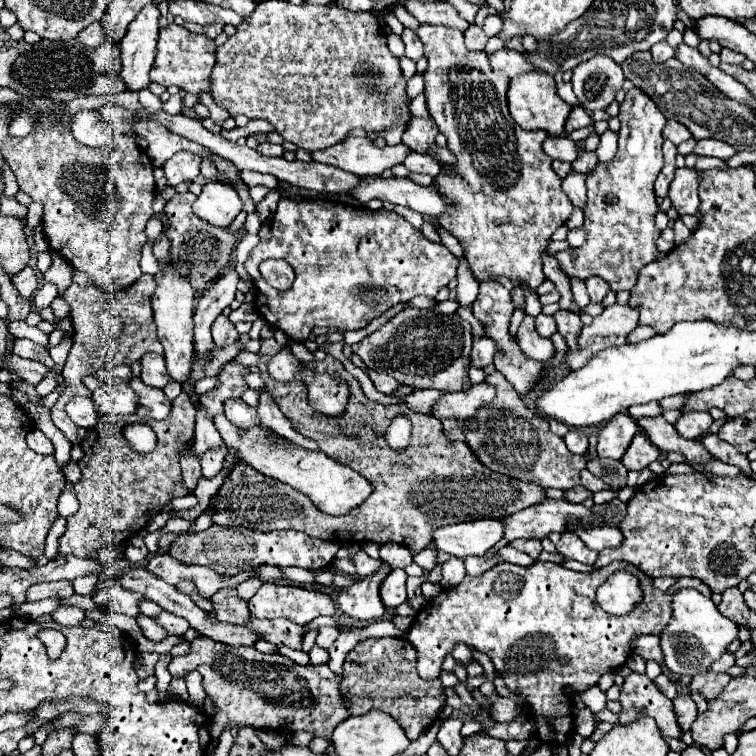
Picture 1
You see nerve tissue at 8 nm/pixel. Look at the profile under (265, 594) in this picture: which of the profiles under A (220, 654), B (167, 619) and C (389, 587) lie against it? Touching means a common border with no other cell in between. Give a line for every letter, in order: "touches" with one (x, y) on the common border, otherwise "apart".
A: apart
B: apart
C: apart

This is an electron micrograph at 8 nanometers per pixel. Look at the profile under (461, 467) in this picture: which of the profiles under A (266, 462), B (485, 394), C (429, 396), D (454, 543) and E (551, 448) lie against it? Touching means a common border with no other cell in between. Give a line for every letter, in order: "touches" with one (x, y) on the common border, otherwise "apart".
A: touches (307, 495)
B: touches (435, 416)
C: touches (414, 410)
D: touches (462, 521)
E: touches (498, 472)

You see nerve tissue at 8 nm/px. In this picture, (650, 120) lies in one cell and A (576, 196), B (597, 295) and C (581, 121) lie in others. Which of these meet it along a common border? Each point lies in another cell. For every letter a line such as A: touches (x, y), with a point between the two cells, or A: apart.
A: touches (585, 191)
B: touches (600, 277)
C: apart

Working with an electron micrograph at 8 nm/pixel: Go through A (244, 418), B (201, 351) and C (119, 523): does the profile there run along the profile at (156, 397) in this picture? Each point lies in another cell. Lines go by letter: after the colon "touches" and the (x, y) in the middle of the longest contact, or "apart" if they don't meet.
A: apart
B: apart
C: touches (154, 418)

